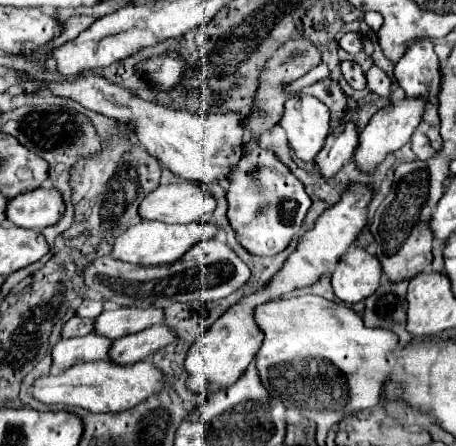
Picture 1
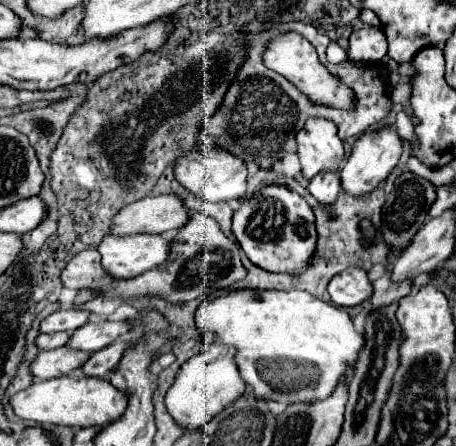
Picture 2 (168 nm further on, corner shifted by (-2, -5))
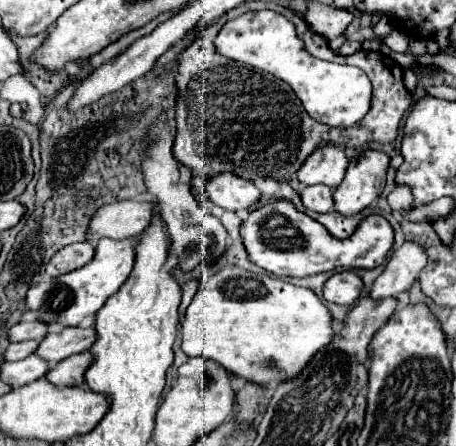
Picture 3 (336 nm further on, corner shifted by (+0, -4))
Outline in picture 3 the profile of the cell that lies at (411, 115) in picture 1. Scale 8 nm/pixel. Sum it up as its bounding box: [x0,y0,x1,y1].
[334,149,390,215]

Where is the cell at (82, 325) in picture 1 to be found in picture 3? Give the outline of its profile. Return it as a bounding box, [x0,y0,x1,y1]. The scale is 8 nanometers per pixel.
[4,341,38,361]

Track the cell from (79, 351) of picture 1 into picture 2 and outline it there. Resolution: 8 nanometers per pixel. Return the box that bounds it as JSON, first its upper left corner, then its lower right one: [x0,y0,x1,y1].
[30,346,88,380]

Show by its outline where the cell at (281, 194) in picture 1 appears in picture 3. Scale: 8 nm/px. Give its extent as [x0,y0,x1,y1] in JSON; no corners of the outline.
[240,205,394,277]

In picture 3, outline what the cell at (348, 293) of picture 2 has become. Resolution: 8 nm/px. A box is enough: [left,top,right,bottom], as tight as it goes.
[324,271,362,307]

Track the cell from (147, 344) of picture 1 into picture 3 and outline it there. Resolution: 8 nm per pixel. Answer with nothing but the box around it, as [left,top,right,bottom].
[46,351,92,387]

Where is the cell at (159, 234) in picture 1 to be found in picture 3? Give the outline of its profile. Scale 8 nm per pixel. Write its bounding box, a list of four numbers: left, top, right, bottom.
[26,239,134,327]

